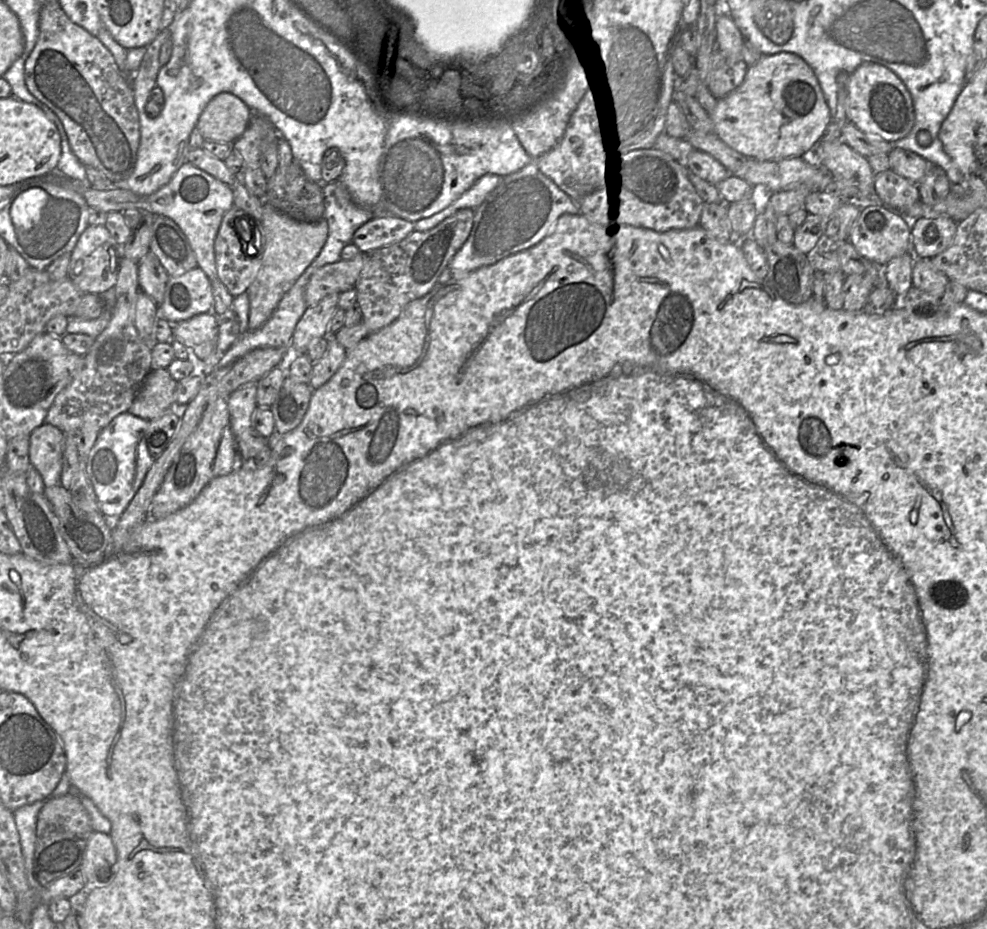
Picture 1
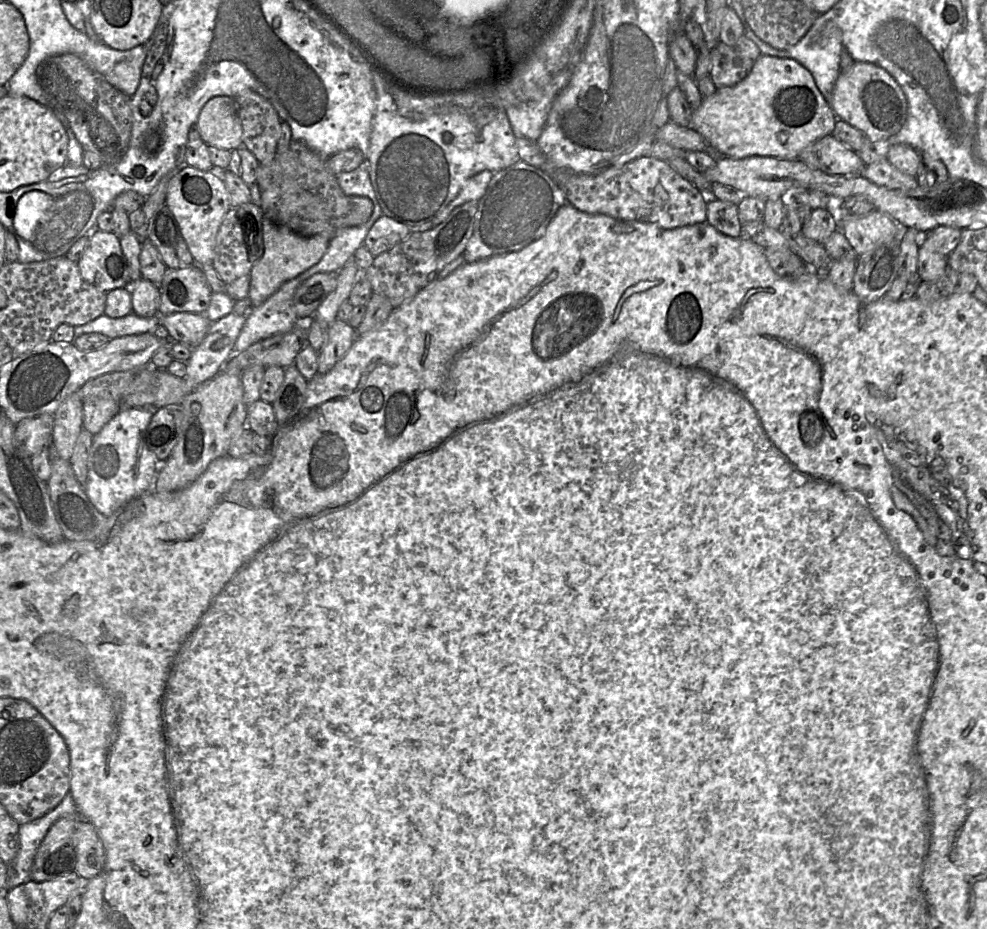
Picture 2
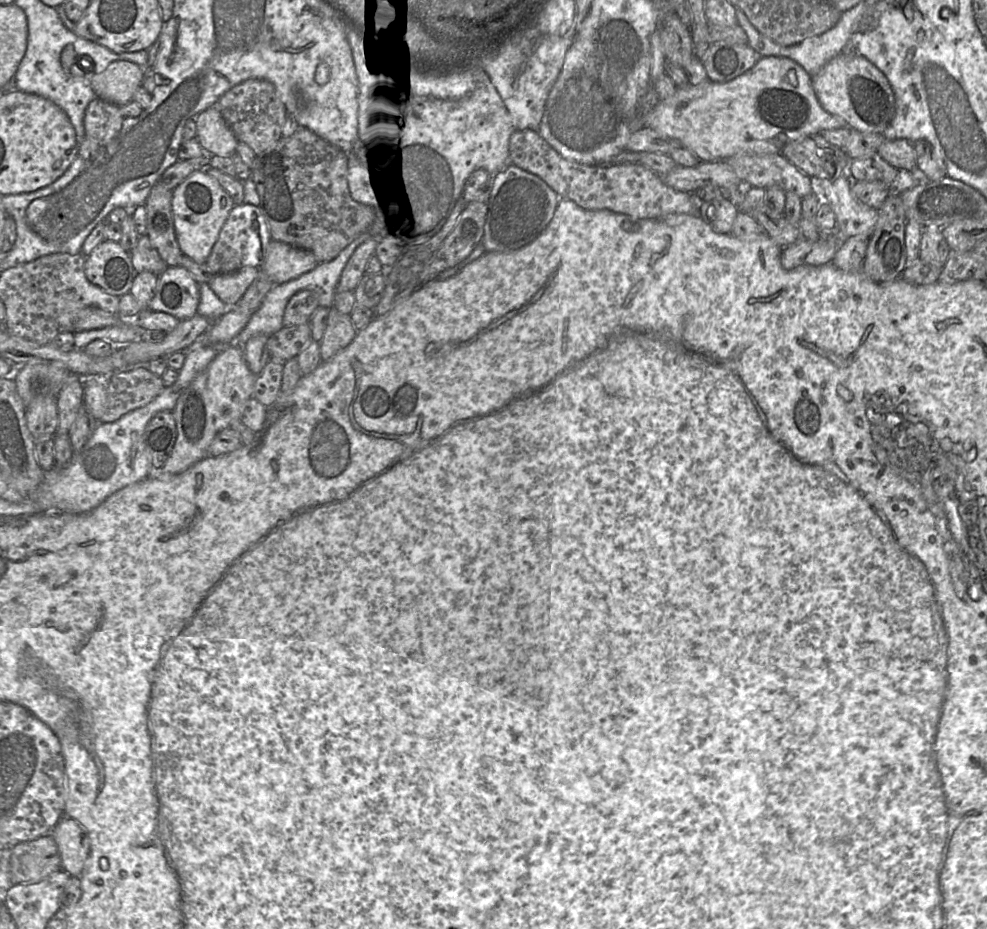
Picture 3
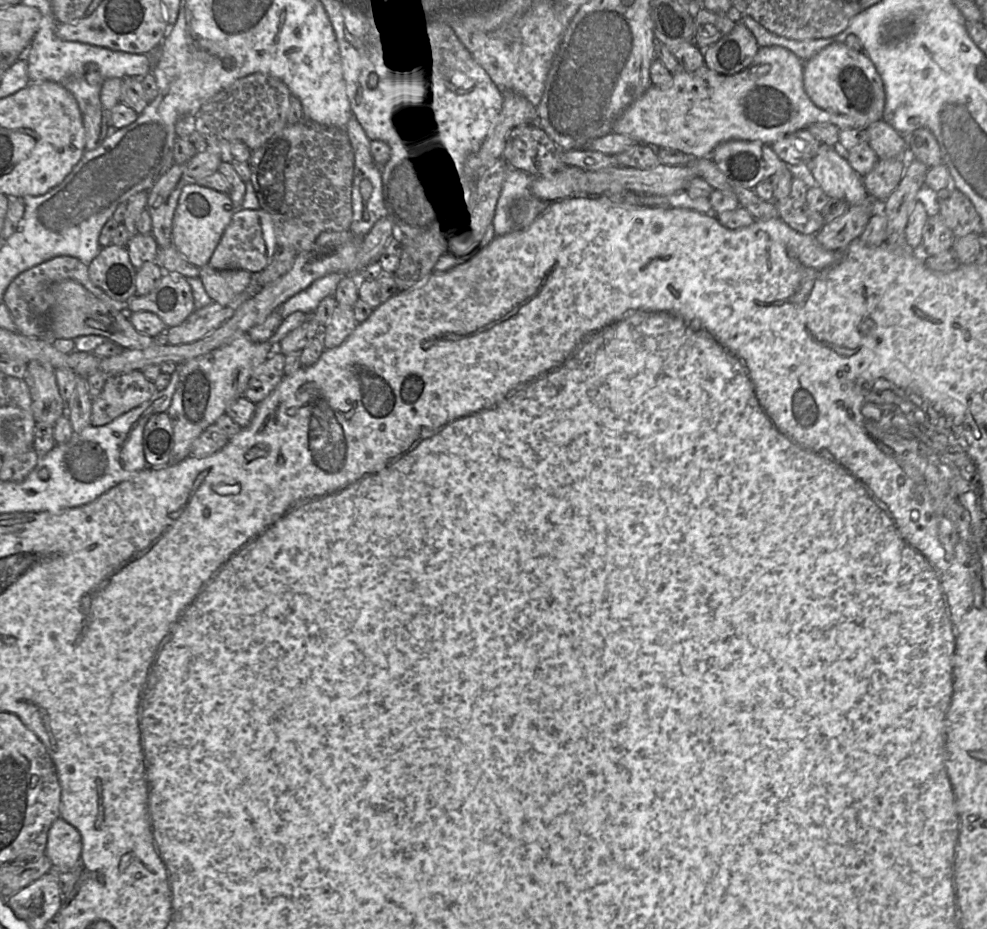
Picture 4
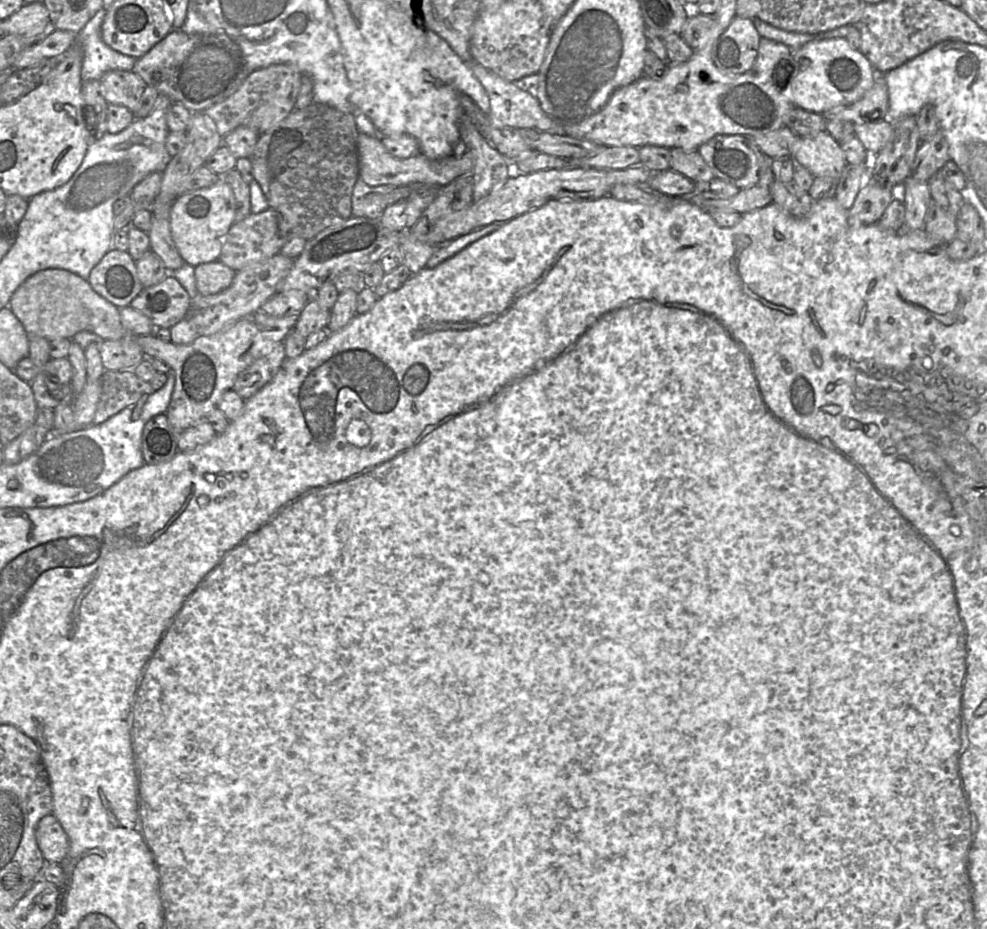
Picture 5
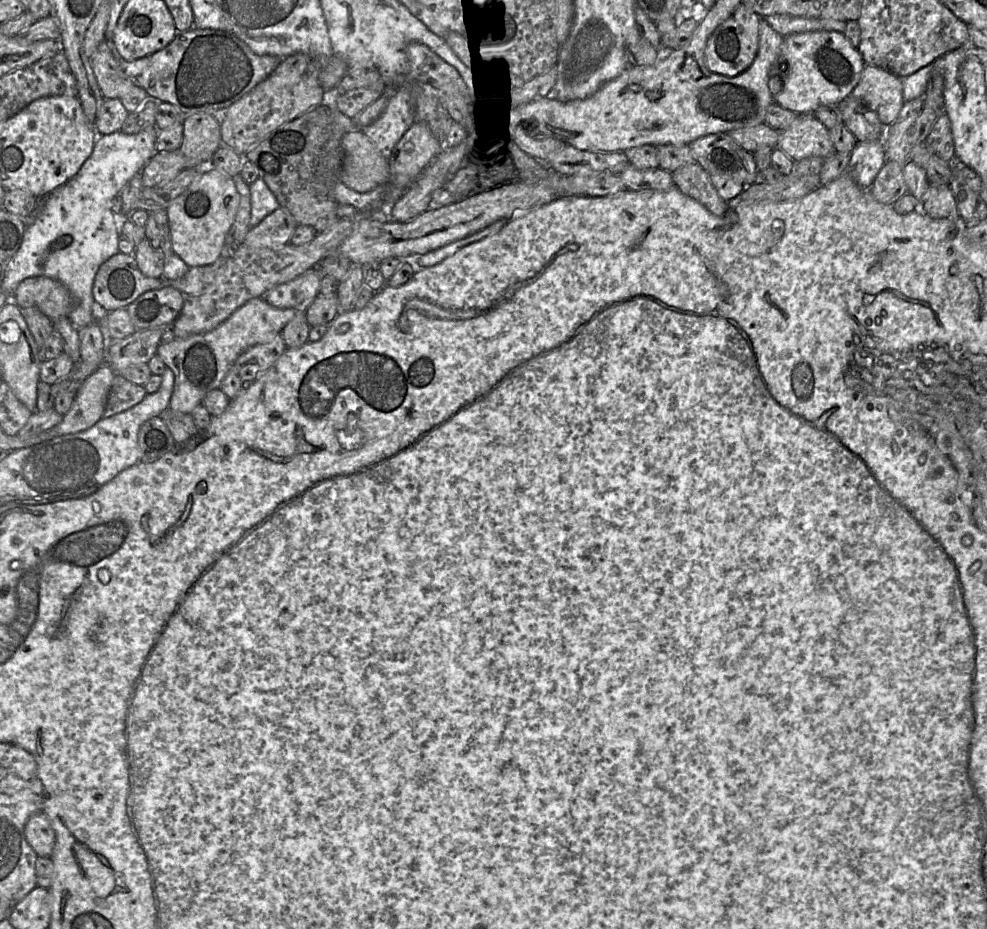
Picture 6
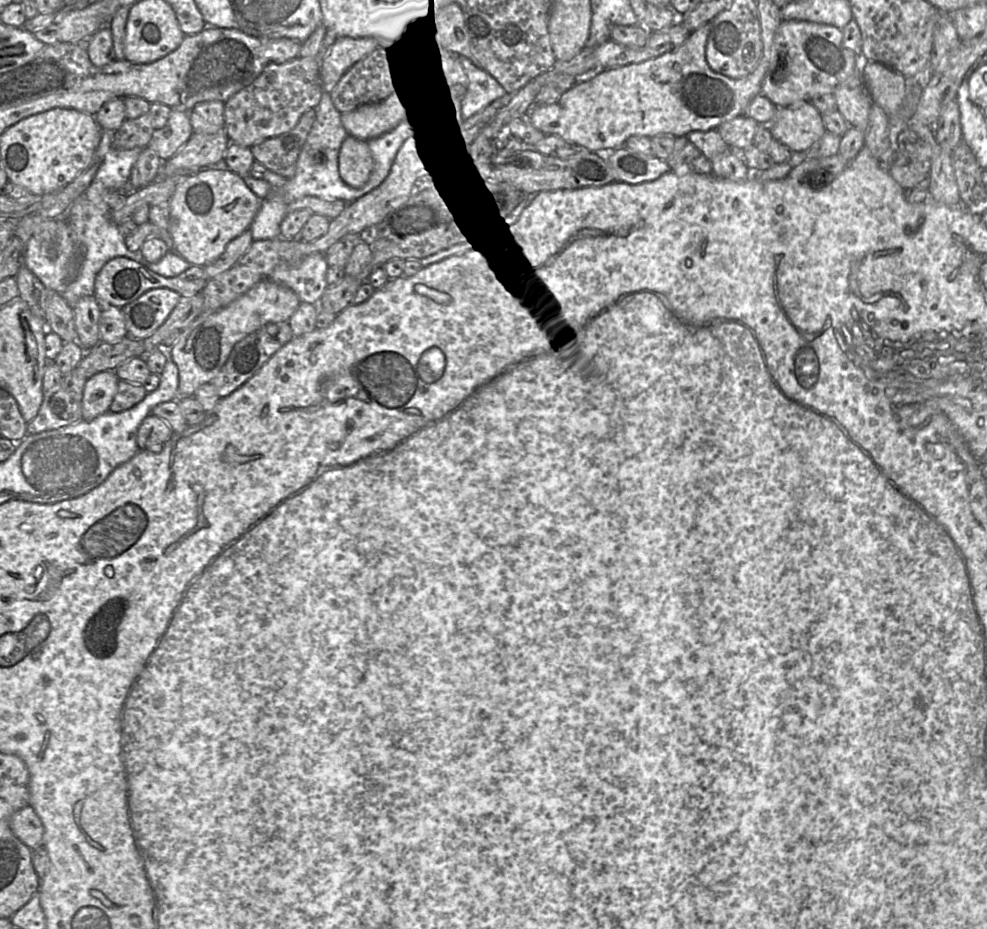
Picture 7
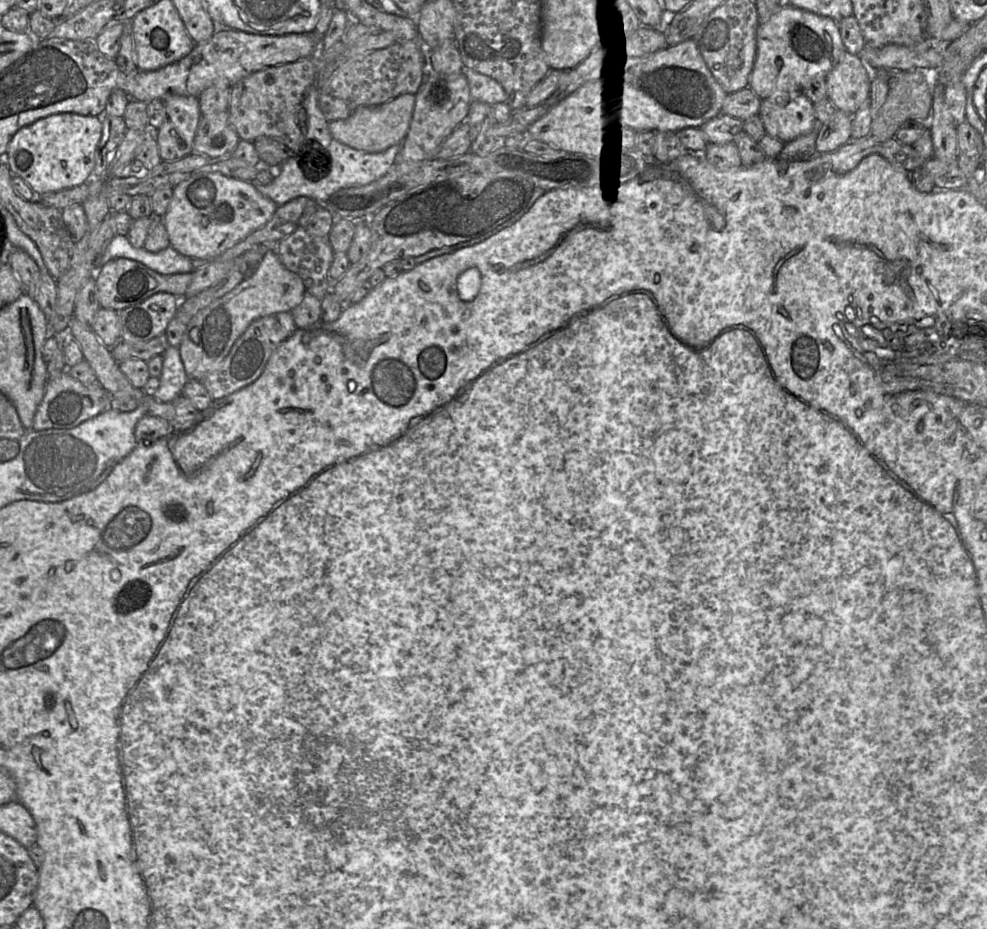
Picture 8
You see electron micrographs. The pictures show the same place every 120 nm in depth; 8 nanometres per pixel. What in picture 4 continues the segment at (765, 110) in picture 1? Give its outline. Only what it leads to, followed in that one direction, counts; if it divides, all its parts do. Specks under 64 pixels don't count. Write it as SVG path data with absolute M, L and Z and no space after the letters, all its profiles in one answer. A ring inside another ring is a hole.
M780 46L760 47L752 64L734 75L722 75L703 65L693 72L679 70L667 88L651 86L618 117L612 133L624 134L638 143L669 148L694 158L710 157L714 148L730 140L762 142L771 145L787 134L807 129L813 123L830 123L839 129L868 128L866 120L851 118L818 108L808 97L803 84L804 61Z

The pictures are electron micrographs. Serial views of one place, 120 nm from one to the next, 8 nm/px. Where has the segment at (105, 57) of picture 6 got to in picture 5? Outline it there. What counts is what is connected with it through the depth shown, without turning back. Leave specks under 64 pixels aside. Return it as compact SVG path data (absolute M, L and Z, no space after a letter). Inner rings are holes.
M109 71L100 79L102 94L109 104L119 105L135 113L139 109L139 103L147 84L131 71Z

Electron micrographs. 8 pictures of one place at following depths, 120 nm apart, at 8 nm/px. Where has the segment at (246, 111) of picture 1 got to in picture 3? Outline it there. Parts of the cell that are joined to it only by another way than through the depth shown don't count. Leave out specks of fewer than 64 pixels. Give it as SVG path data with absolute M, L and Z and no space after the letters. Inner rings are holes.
M216 106L200 112L196 117L197 139L210 155L233 155L238 140Z

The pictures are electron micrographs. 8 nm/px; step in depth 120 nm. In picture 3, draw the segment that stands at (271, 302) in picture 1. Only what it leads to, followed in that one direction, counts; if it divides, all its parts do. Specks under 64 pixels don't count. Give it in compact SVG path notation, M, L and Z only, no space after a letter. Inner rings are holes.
M272 239L268 245L260 271L265 273L274 285L280 285L313 270L317 265L318 261L312 252Z

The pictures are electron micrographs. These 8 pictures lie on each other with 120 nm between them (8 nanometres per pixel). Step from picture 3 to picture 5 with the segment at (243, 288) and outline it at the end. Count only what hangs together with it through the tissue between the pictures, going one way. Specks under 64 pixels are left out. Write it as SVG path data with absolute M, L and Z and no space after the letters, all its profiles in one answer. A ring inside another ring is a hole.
M208 262L194 267L196 287L199 294L208 296L227 289L236 274L236 271L223 263Z

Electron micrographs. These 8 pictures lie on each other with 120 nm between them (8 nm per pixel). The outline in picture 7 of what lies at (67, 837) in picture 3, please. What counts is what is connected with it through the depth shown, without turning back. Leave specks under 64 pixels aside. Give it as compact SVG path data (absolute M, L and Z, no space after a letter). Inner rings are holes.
M30 805L14 812L9 825L13 834L31 850L43 845L44 827L39 816Z

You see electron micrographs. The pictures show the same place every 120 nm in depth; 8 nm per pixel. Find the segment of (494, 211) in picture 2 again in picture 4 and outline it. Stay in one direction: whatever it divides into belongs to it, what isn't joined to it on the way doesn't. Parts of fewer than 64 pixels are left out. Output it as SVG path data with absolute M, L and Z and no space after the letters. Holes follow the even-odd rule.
M508 167L492 222L496 236L528 228L551 204L532 193L532 178L526 172Z

